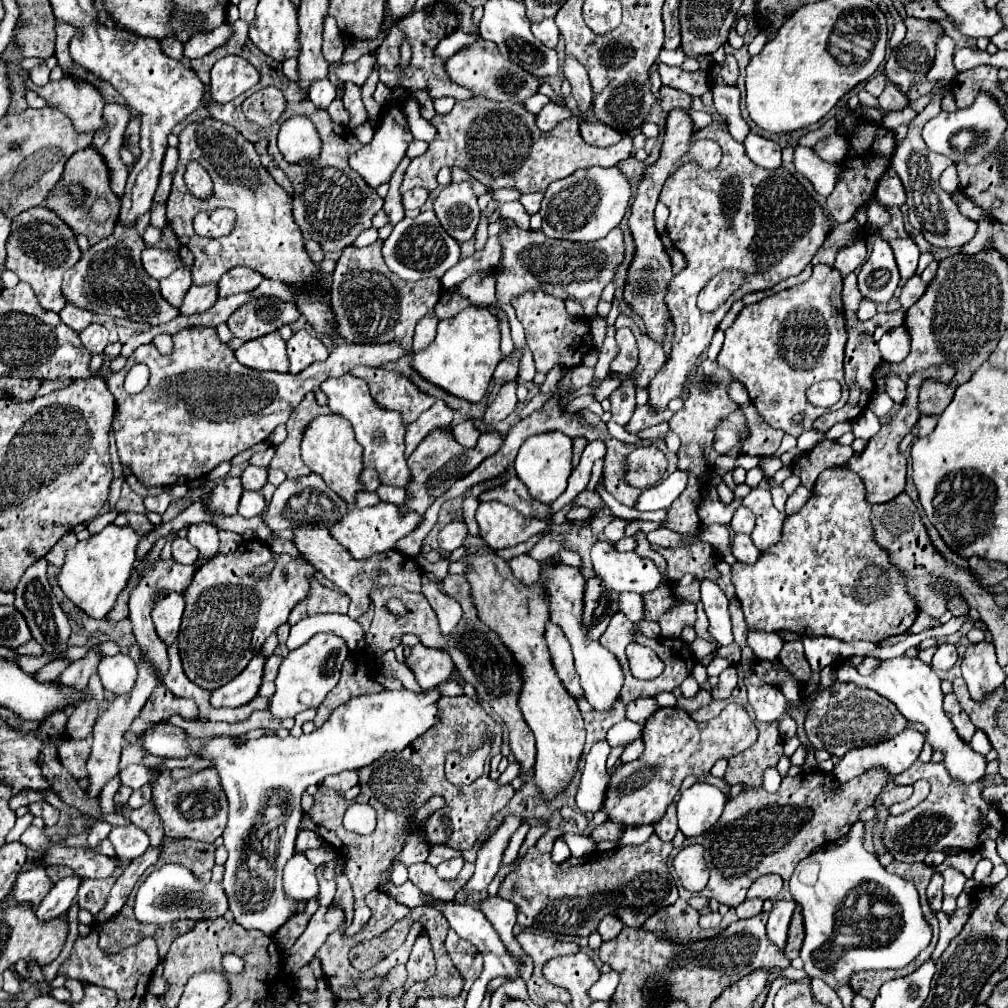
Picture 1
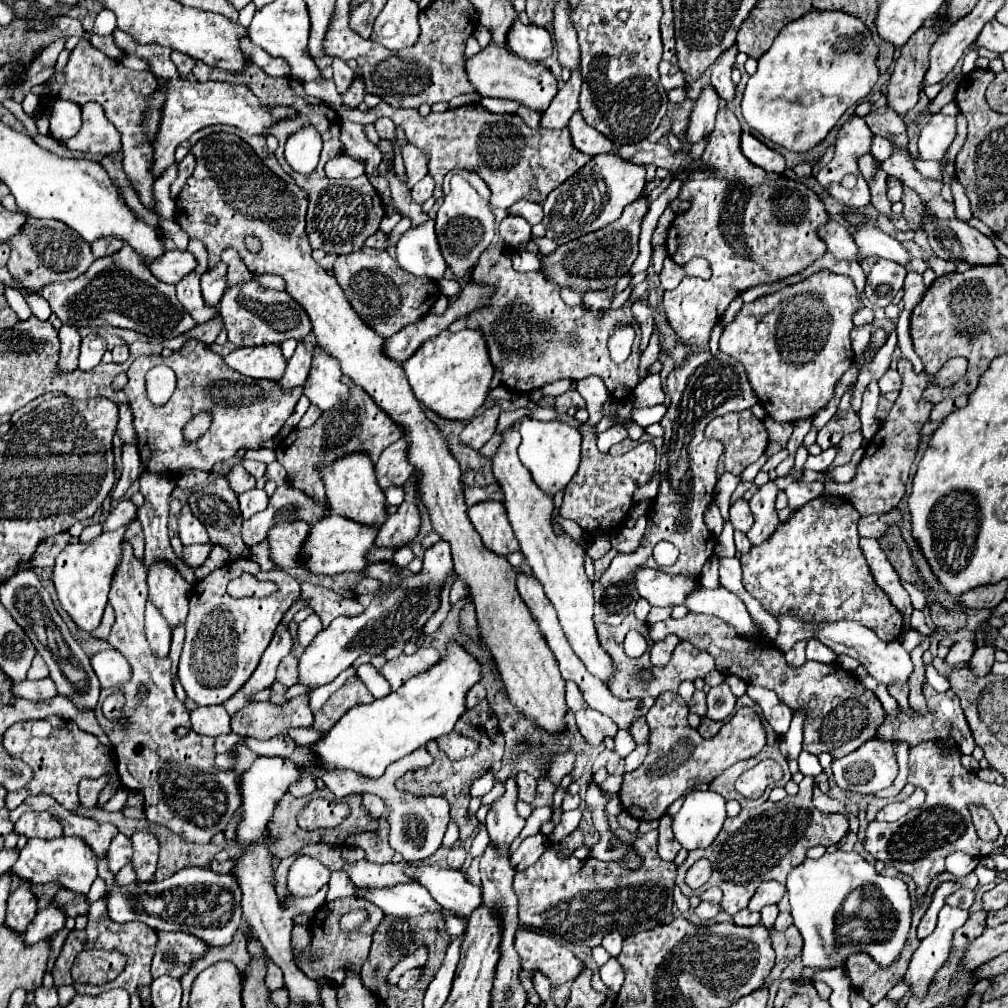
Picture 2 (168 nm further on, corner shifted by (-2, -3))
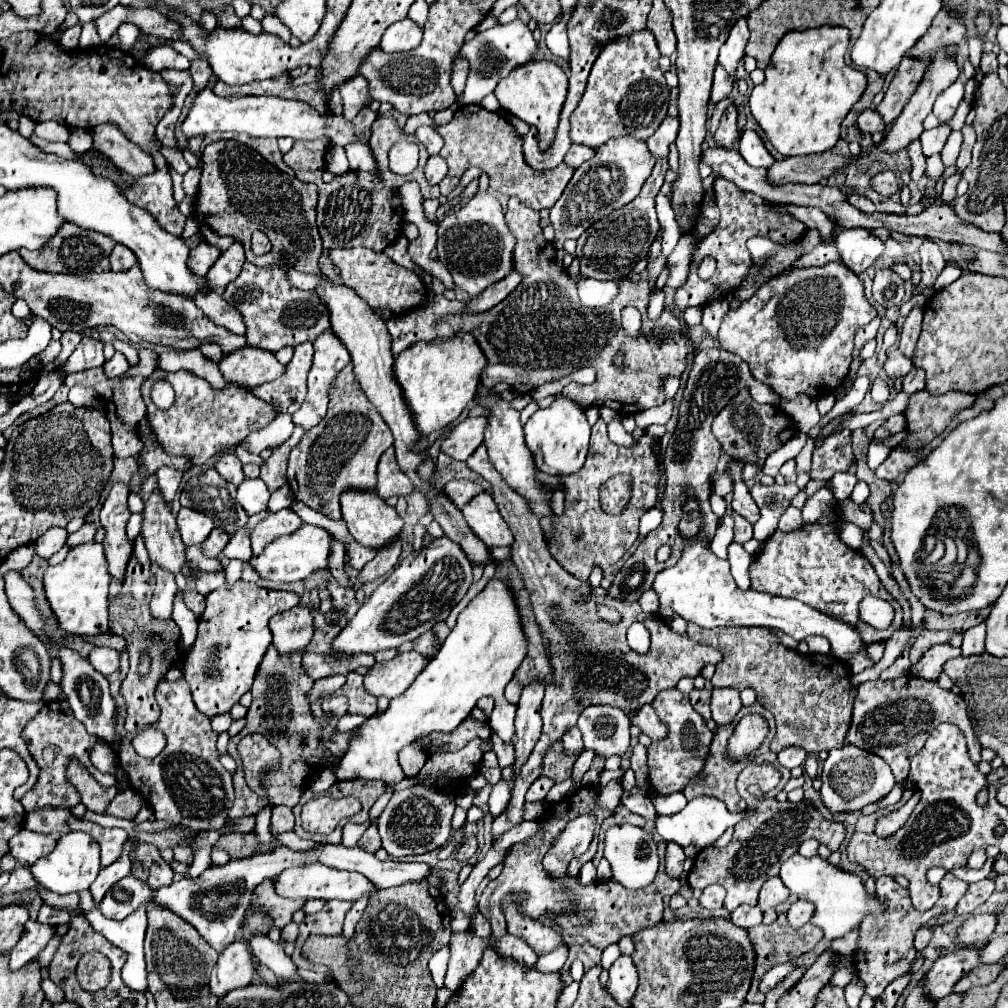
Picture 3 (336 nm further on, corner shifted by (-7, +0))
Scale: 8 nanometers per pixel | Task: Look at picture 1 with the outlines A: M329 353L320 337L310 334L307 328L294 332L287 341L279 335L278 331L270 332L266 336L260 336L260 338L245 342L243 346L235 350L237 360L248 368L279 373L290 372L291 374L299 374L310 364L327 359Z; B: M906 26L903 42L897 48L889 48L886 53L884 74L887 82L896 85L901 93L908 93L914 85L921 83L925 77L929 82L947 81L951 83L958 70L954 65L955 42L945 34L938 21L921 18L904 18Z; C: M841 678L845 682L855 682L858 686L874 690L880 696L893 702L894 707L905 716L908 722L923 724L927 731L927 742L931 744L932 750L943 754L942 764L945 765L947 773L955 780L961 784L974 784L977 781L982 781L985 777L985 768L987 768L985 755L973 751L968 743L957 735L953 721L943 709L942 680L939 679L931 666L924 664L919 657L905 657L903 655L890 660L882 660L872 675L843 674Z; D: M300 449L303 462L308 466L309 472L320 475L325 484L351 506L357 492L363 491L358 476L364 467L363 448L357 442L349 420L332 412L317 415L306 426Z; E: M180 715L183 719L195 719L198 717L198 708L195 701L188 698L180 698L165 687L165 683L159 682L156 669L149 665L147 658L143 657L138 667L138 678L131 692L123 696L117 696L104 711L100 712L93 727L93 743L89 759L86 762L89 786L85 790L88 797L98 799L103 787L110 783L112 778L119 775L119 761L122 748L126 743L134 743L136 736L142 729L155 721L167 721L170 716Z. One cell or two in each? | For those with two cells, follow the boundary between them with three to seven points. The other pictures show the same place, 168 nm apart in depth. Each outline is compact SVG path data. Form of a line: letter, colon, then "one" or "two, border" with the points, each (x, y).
A: two, border (286, 341), (285, 351), (289, 362), (289, 371)
B: two, border (945, 34), (935, 44), (935, 53), (932, 64), (926, 73), (927, 75)
C: one
D: one
E: two, border (159, 682), (150, 692), (140, 711), (123, 735), (127, 741)

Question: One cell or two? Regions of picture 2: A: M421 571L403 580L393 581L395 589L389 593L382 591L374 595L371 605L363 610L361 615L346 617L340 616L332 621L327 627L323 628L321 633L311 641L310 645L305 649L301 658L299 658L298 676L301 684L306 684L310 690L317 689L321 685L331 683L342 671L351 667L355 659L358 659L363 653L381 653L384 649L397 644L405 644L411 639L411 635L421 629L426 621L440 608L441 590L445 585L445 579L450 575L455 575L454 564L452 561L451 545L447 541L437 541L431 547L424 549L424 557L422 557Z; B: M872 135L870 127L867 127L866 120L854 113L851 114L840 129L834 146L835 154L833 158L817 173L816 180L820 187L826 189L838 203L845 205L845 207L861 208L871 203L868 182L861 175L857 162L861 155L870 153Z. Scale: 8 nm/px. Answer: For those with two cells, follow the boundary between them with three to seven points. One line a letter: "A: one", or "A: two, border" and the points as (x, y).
A: one
B: one

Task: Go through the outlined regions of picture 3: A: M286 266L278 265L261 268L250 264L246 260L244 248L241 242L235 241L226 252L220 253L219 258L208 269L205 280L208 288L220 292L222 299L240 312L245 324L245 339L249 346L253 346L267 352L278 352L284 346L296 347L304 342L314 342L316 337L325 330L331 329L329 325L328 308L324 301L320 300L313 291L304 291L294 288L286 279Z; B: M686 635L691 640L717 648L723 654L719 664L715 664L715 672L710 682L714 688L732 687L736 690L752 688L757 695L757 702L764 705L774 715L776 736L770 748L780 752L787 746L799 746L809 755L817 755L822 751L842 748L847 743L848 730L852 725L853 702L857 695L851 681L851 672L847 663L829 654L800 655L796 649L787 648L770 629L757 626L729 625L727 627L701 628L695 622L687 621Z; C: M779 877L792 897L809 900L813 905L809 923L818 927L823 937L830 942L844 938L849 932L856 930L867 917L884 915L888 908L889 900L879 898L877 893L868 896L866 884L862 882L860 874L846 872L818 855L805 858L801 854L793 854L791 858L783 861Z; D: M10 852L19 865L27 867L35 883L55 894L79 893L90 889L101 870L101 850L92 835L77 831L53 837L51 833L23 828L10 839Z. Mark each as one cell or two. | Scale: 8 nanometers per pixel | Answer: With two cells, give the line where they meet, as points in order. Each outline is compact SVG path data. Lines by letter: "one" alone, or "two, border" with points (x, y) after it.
A: two, border (247, 261), (240, 268), (236, 277), (219, 291)
B: one
C: one
D: two, border (58, 838), (55, 846), (50, 851), (27, 867)

